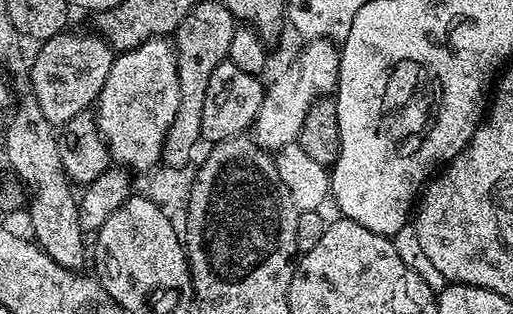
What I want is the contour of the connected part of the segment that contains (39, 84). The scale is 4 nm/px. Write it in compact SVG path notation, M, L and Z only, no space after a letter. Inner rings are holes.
M72 29L50 37L40 48L38 57L34 57L30 82L32 92L42 109L42 117L54 125L63 125L70 117L88 111L102 93L106 77L110 77L110 65L116 60L117 52L111 45L95 33L75 35Z

